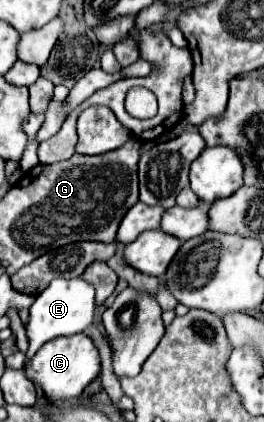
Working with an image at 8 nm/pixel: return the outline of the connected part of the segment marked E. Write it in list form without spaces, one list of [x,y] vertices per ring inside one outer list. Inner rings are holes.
[[[56,278],[50,282],[50,286],[36,296],[36,302],[30,308],[30,322],[26,326],[26,334],[30,340],[30,348],[26,352],[26,361],[36,354],[36,350],[46,344],[52,338],[68,336],[84,332],[94,322],[96,312],[96,290],[92,284],[88,284],[84,278]]]

